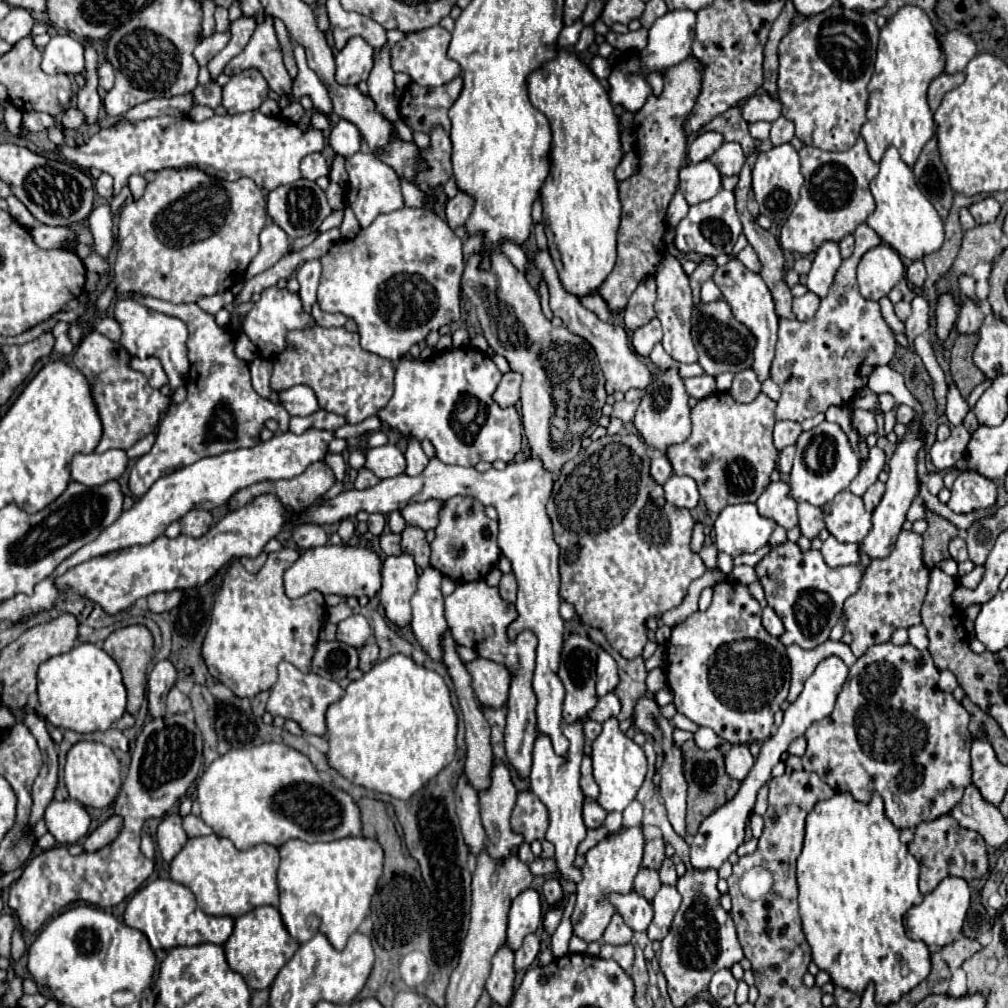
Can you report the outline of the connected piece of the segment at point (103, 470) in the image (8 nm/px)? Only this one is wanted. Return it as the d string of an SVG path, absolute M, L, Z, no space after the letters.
M123 451L105 453L77 453L71 461L71 479L89 487L103 485L111 479L119 479L127 467L127 455Z

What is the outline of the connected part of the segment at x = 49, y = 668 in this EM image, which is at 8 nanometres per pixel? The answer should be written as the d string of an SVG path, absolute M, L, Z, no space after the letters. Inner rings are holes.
M79 643L69 653L47 659L37 673L41 715L55 727L77 733L107 731L125 713L125 685L117 663L97 645Z

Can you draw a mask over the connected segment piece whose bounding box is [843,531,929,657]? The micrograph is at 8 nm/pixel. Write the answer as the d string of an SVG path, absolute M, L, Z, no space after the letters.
M901 531L895 549L887 559L875 559L863 573L861 587L843 605L845 631L851 633L851 649L855 657L861 657L871 645L879 645L891 639L899 627L909 629L921 623L921 605L927 593L929 569L923 563L923 539L913 531Z

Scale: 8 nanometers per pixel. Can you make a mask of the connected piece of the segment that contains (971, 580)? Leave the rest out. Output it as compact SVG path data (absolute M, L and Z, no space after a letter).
M975 567L971 573L967 573L967 575L963 575L963 577L959 579L959 585L967 587L967 589L975 589L975 587L979 585L979 581L981 581L983 573L985 573L985 569L983 569L983 567Z

